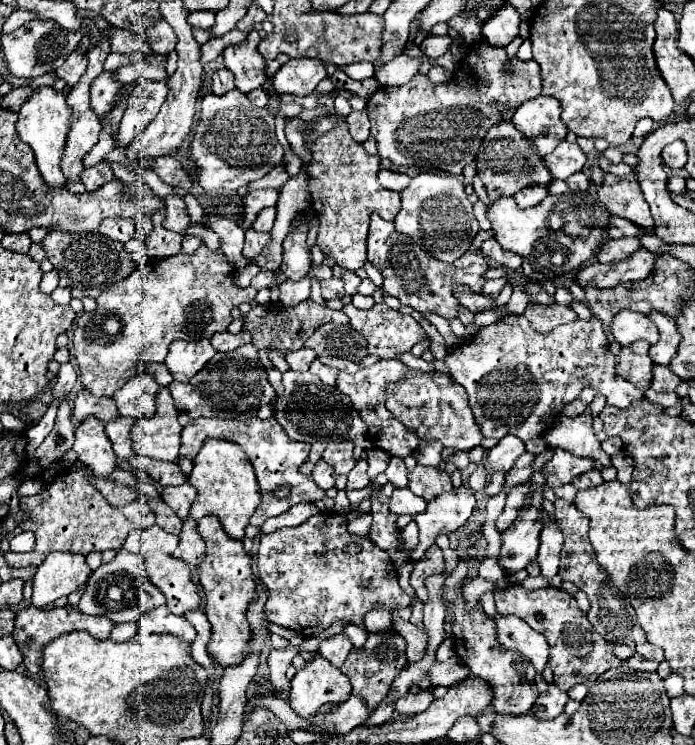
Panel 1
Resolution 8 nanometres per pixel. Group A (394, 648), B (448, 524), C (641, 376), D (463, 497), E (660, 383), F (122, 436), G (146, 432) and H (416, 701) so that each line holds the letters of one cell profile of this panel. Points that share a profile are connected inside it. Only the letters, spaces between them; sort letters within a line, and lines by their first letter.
A
B D
C
E
F
G
H

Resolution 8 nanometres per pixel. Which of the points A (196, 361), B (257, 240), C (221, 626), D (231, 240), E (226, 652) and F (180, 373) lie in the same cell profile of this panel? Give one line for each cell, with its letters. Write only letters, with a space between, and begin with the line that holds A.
A F
B
C E
D

